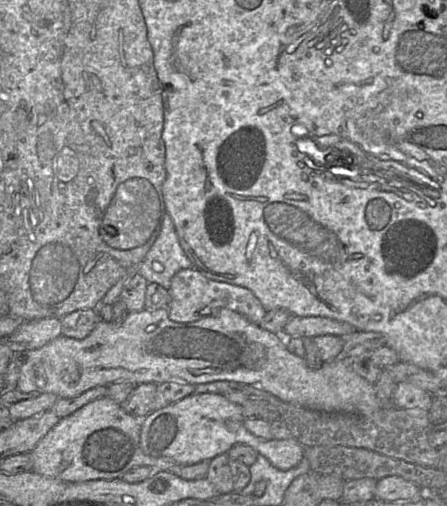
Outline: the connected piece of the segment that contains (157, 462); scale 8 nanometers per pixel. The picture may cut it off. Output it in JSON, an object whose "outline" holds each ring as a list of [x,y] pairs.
{"outline":[[[107,396],[95,399],[71,415],[61,418],[37,443],[35,448],[30,452],[33,462],[32,471],[67,483],[122,478],[126,472],[140,466],[151,467],[155,472],[167,471],[185,480],[206,478],[210,465],[209,460],[204,460],[193,465],[180,465],[168,457],[152,457],[143,452],[140,445],[140,433],[141,419],[128,414],[120,404]]]}

